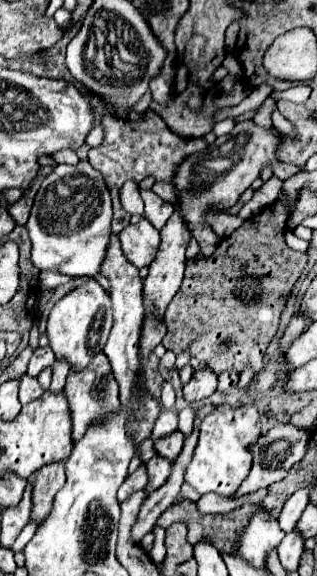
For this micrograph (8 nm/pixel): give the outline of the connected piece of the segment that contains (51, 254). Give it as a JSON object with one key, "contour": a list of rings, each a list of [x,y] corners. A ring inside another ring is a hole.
{"contour":[[[88,161],[78,165],[56,165],[54,171],[42,181],[26,229],[32,241],[32,263],[38,269],[52,269],[72,277],[94,277],[104,261],[106,247],[110,243],[112,199],[106,181]],[[66,181],[70,197],[58,201],[56,185]]]}

